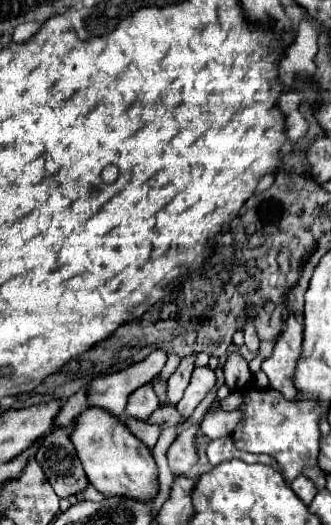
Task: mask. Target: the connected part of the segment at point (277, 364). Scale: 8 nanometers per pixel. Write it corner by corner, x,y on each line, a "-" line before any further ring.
289,314
283,322
283,330
275,342
273,354
261,364
261,370
267,374
271,388
279,390
287,400
295,398
297,394
293,384
293,370
301,354
301,334
301,322
293,314

